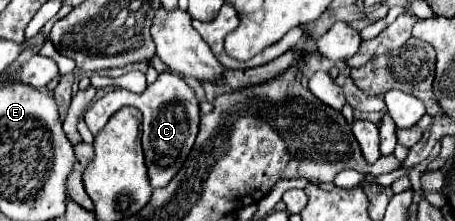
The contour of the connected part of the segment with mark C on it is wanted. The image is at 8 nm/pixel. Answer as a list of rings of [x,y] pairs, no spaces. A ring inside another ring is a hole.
[[[163,71],[155,83],[147,85],[143,93],[131,93],[131,91],[111,91],[103,95],[99,101],[95,101],[83,115],[89,131],[95,135],[99,133],[109,117],[119,111],[123,105],[133,105],[141,109],[143,113],[143,151],[145,151],[145,161],[151,177],[153,187],[165,187],[175,173],[181,169],[183,161],[193,149],[195,137],[199,133],[199,121],[201,121],[201,109],[195,91],[175,73]]]

